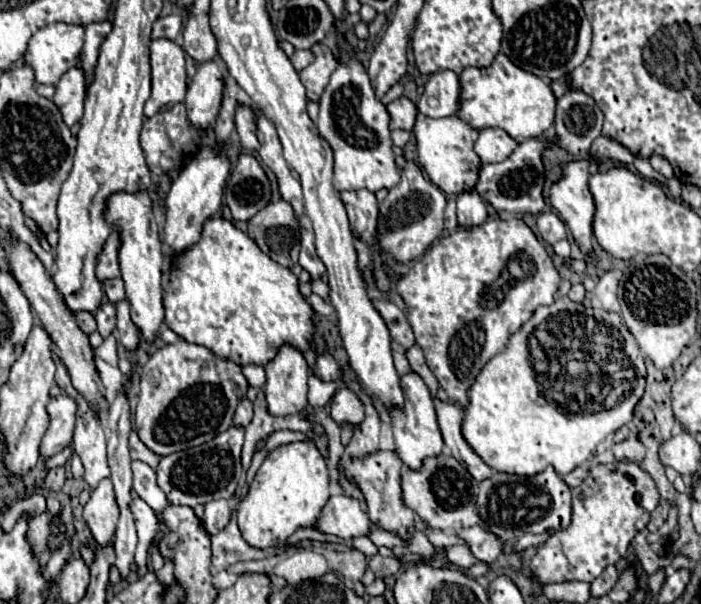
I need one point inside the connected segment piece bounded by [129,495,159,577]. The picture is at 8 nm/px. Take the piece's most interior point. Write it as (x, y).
(145, 521)

